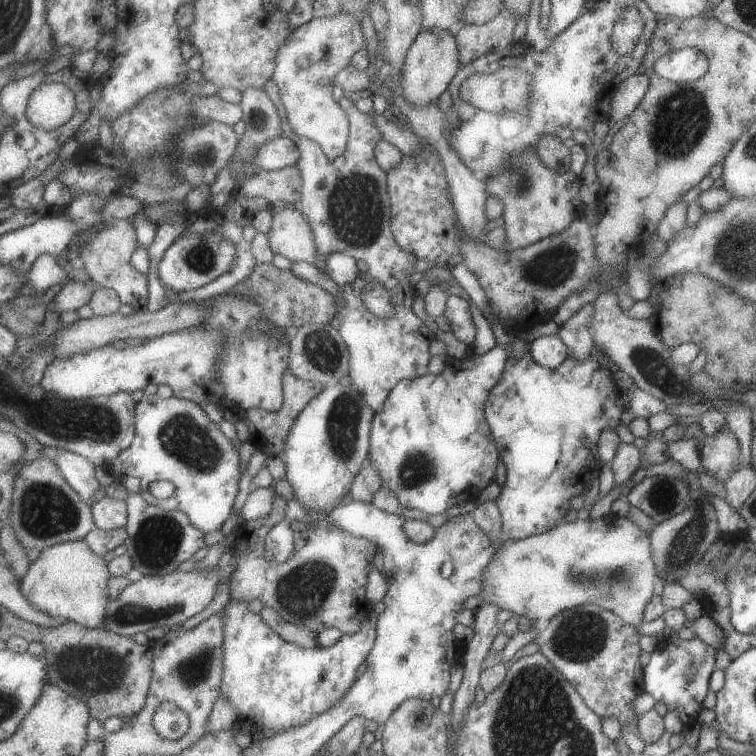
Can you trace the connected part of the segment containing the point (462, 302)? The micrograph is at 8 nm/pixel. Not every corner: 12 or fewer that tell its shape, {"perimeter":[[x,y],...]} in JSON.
{"perimeter":[[449,295],[443,315],[449,332],[470,348],[477,326],[469,302]]}

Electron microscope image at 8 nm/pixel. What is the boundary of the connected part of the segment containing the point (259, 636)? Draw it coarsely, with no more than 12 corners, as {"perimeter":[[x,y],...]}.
{"perimeter":[[249,603],[223,610],[232,731],[301,728],[339,704],[378,637],[287,642]]}

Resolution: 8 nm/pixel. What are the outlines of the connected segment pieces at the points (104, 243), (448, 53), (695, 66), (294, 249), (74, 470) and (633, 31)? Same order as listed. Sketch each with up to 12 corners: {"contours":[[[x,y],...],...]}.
{"contours":[[[108,217],[81,257],[97,286],[147,310],[149,276],[132,263],[141,246],[128,218]],[[423,30],[403,68],[415,106],[446,97],[462,66],[449,30]],[[693,48],[664,54],[653,64],[673,82],[697,80],[707,58]],[[300,206],[274,215],[271,248],[318,267],[311,224]],[[60,449],[54,460],[88,502],[102,487],[92,459]],[[627,6],[615,23],[611,44],[629,54],[641,36],[643,20]]]}

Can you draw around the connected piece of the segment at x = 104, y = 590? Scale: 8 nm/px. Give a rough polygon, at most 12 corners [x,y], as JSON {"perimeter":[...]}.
{"perimeter":[[85,540],[41,552],[21,580],[52,617],[104,628],[110,564]]}

